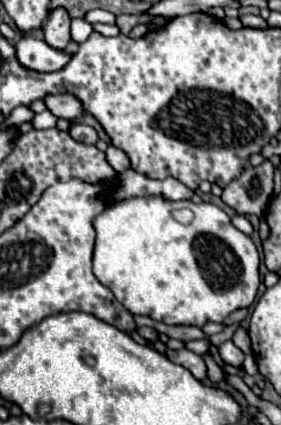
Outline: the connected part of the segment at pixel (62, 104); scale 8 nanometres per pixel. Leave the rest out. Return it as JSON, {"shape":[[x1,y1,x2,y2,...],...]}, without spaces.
{"shape":[[60,94,60,96,46,96,44,98,48,110,58,116,58,118,66,118,66,120,76,120,78,116,82,116,84,108,82,104,70,96,70,94]]}

